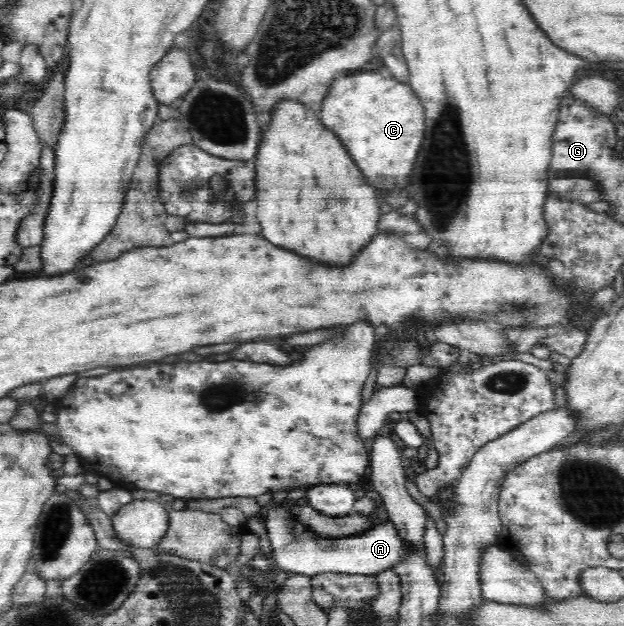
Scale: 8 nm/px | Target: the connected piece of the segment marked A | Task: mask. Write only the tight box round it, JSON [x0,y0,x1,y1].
[236,499,410,602]

